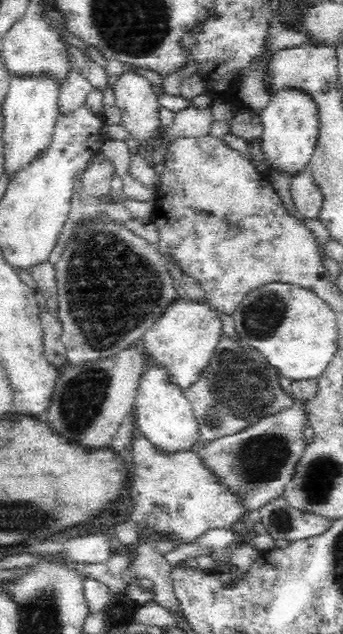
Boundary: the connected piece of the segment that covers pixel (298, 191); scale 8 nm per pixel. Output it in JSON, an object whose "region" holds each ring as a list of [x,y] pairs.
{"region":[[[309,166],[291,179],[292,201],[302,214],[308,219],[318,218],[322,209],[324,194],[312,177]]]}

